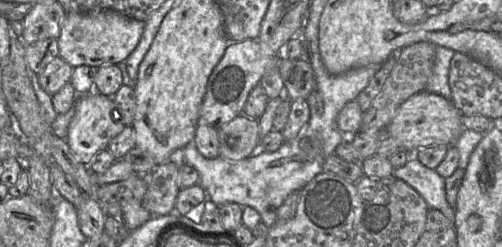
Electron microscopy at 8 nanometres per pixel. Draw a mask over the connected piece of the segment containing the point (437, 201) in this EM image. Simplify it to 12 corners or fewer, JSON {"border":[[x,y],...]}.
{"border":[[411,155],[393,176],[455,225],[445,178]]}

